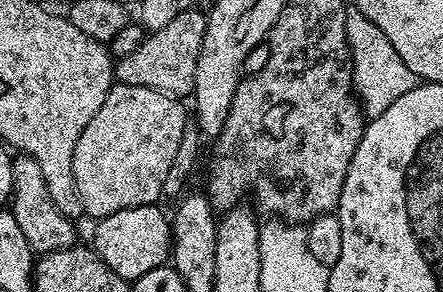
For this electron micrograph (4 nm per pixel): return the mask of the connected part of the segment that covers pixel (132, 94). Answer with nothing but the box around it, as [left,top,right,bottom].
[73,85,189,220]

